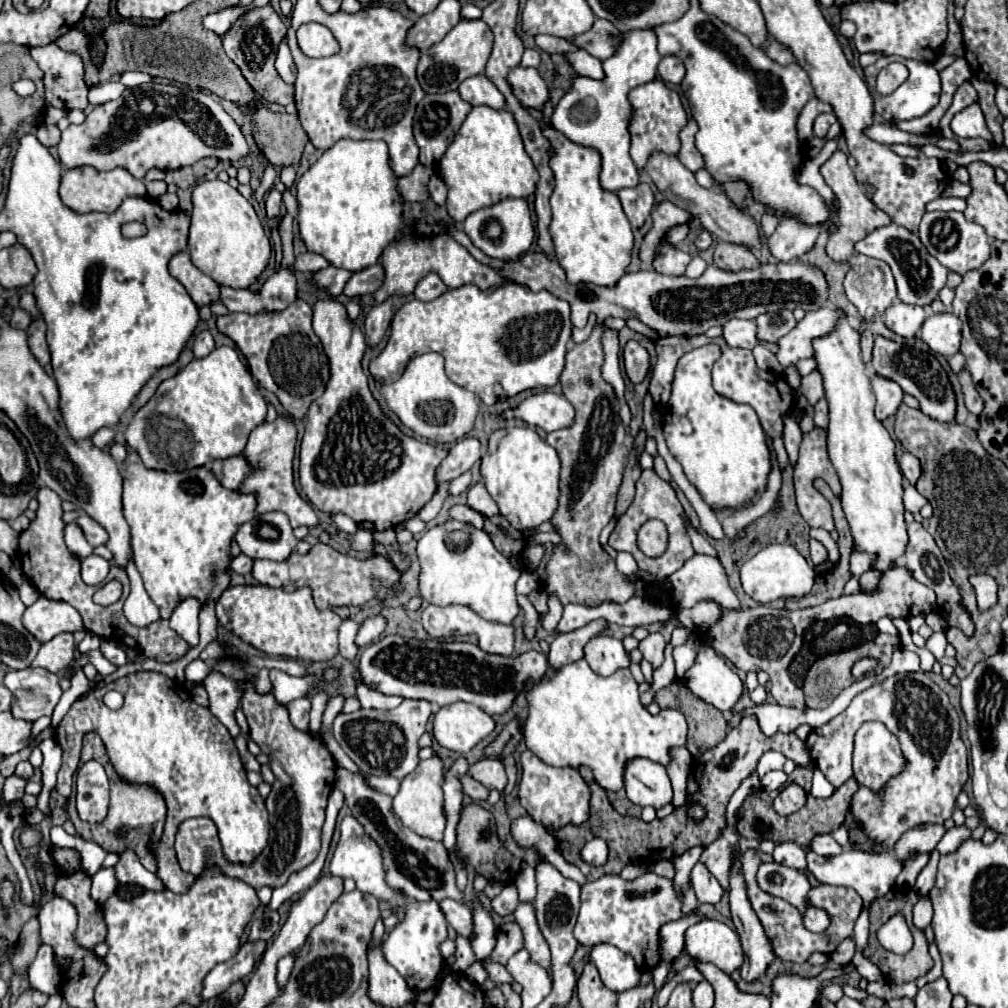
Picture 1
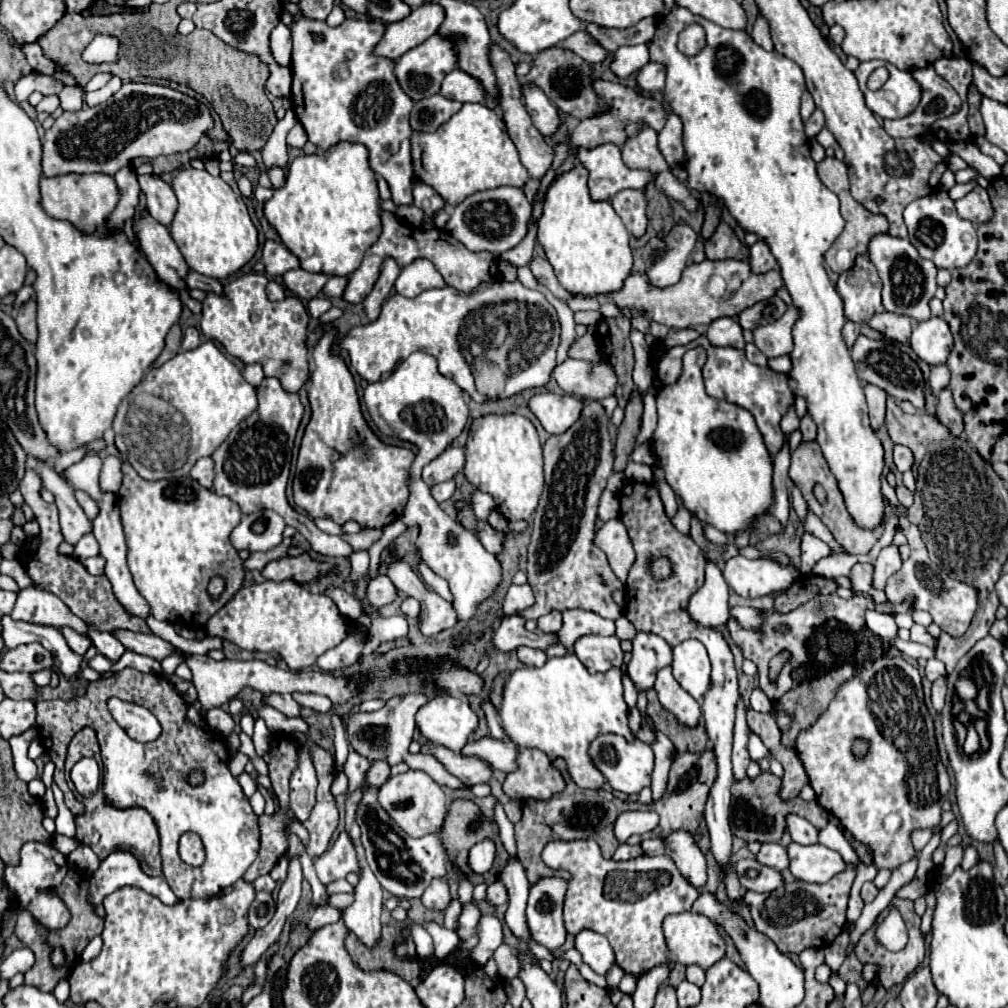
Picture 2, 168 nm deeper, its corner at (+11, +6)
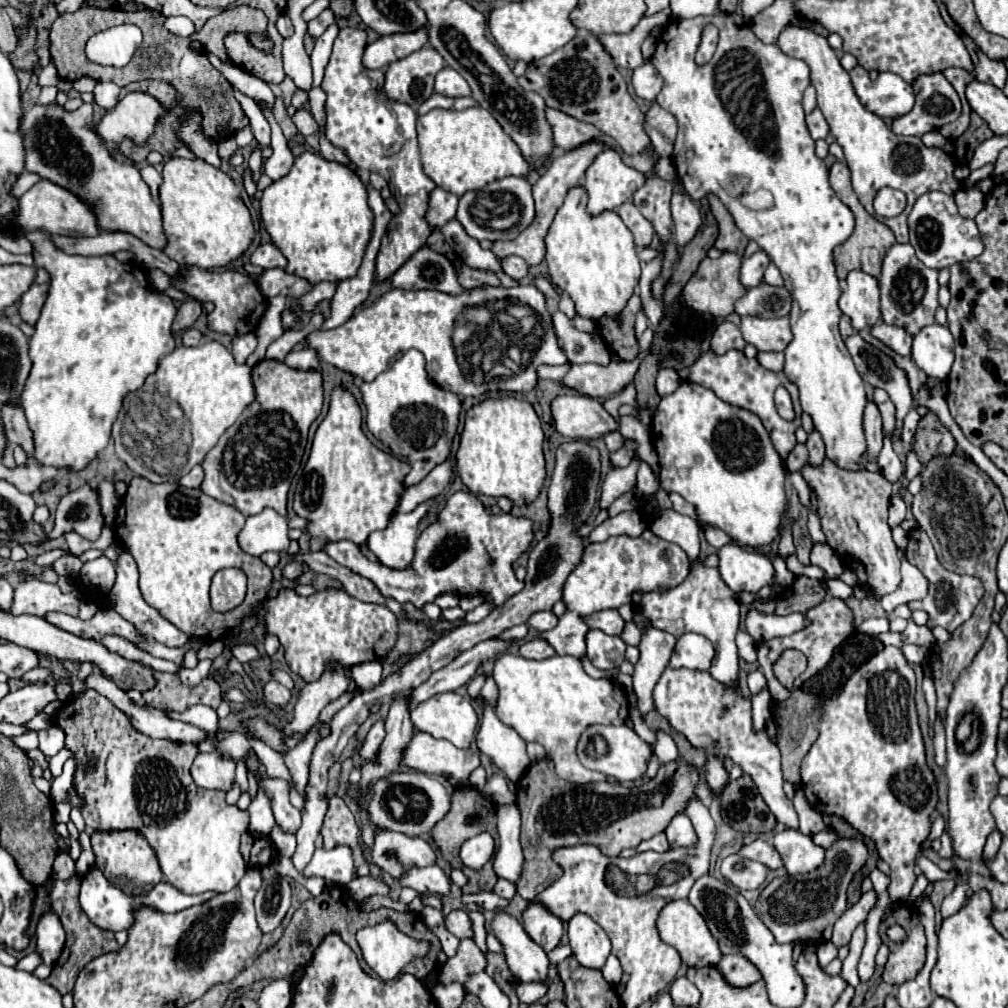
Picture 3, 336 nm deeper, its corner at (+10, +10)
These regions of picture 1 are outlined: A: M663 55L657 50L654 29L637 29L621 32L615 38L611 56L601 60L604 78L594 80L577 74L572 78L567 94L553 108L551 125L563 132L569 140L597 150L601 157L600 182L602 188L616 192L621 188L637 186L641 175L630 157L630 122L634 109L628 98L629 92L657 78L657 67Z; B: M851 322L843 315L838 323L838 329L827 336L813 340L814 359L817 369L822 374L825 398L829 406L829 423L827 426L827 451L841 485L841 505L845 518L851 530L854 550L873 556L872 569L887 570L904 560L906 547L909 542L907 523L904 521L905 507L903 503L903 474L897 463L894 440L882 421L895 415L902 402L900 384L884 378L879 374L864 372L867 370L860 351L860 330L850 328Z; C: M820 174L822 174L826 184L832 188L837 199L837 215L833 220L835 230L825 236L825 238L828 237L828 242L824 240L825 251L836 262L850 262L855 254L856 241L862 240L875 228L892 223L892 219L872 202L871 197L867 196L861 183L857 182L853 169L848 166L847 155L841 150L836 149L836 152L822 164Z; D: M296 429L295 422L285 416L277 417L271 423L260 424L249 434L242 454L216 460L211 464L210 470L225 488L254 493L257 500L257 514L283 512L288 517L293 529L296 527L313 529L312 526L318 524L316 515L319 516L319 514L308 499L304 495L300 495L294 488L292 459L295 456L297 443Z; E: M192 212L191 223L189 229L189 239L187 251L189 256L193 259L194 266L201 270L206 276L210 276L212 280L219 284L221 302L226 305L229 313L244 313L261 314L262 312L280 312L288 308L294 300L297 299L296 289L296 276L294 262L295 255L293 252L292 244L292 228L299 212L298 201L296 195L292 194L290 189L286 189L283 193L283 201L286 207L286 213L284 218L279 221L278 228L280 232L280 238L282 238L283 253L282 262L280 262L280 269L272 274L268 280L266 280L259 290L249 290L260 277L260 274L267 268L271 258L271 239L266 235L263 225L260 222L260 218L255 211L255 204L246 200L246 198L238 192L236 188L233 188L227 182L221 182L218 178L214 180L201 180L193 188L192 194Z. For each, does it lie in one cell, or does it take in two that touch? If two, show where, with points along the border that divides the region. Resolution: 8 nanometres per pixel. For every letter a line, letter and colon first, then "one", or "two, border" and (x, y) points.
A: one
B: two, border (870, 374), (870, 388), (874, 397), (874, 415), (881, 421)
C: one
D: two, border (243, 453), (251, 466), (251, 471), (239, 485), (239, 489)
E: two, border (221, 287), (225, 285), (248, 289)

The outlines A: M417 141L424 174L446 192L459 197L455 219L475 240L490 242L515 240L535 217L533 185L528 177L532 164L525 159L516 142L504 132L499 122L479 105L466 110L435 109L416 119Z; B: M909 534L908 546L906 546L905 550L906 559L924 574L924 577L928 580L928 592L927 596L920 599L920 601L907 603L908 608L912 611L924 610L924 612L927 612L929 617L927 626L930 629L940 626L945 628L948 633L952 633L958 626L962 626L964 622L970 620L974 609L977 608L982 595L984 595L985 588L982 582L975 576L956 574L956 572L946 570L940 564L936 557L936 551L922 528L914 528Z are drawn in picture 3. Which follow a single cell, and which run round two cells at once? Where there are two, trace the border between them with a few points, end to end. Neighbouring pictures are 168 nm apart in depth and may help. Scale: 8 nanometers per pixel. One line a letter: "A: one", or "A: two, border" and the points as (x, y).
A: two, border (527, 178), (525, 176), (507, 175), (489, 181), (478, 189), (466, 191), (459, 197)
B: one

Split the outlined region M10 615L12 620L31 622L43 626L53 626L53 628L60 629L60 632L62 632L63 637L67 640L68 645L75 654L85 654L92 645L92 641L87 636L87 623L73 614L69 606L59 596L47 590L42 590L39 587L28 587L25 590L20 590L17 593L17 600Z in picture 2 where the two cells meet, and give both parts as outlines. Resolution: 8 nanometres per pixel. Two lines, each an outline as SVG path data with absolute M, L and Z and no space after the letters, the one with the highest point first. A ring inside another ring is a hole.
M36 586L17 593L10 615L16 621L53 626L57 629L67 626L85 635L88 632L87 623L73 614L59 596Z
M61 627L60 632L62 632L63 637L67 640L68 645L75 654L85 654L92 645L92 641L89 639L89 636L80 634L71 627Z

